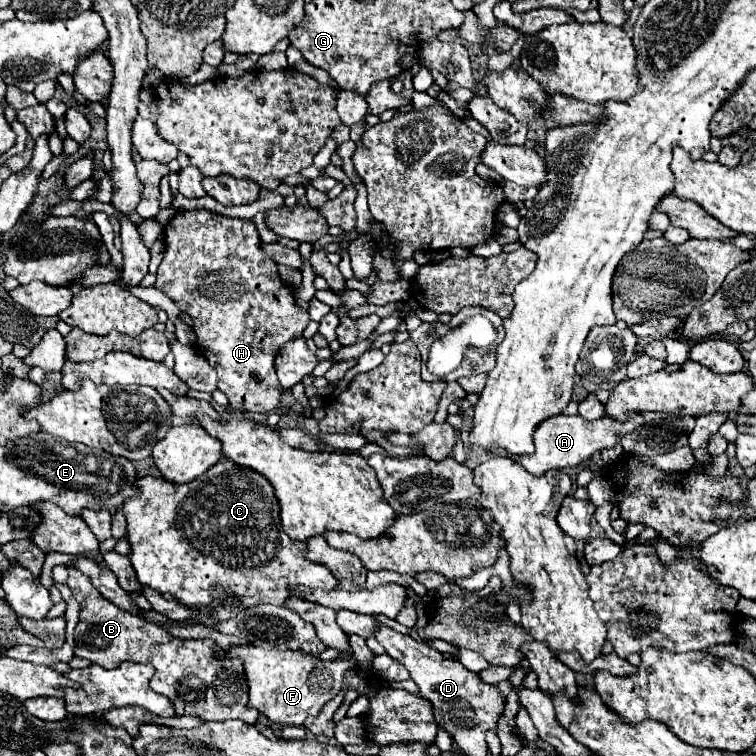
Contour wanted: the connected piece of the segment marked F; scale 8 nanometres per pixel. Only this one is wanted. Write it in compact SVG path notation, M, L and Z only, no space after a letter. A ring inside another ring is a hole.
M234 646L226 652L228 658L240 658L248 680L250 706L268 716L272 722L304 726L308 716L318 716L326 702L340 690L346 668L358 668L356 660L318 660L314 654L302 650L264 650L260 646Z

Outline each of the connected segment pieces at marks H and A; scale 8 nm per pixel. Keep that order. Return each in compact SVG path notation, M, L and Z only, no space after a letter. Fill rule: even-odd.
M210 210L176 212L164 230L164 260L158 266L154 288L164 292L194 320L194 348L198 348L218 372L218 388L228 396L230 406L244 412L272 412L282 394L274 372L274 358L286 342L302 336L310 316L308 310L298 306L294 290L280 278L276 262L260 252L260 236L254 222L226 218Z
M580 414L576 416L554 416L552 420L546 420L544 424L540 424L540 428L536 428L536 436L534 436L534 444L536 444L536 452L528 454L528 456L520 456L520 464L534 476L540 476L552 468L568 468L568 466L580 466L582 460L588 460L592 454L602 452L606 448L614 448L620 444L620 440L626 434L632 434L634 430L638 430L644 424L644 418L640 414L636 414L634 420L630 422L620 422L610 418L608 414L604 414L602 418L590 422L584 420Z

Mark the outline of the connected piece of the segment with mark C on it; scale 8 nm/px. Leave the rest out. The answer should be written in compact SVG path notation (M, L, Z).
M222 458L204 472L204 476L198 476L188 484L144 476L136 480L136 486L140 488L140 496L126 500L122 512L128 520L128 540L132 546L130 560L142 586L150 586L160 594L172 594L188 608L208 610L208 614L220 622L230 620L240 610L266 602L286 606L284 602L292 596L292 584L330 590L338 586L338 580L328 566L306 558L308 546L304 542L292 542L288 538L282 528L280 502L272 484L252 468L242 468Z

